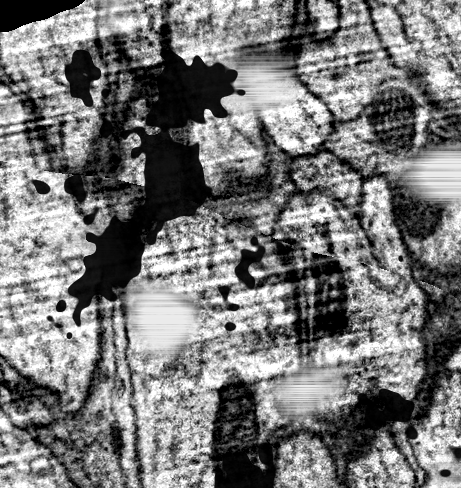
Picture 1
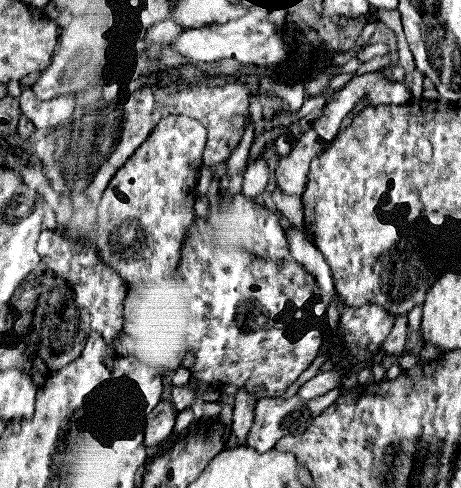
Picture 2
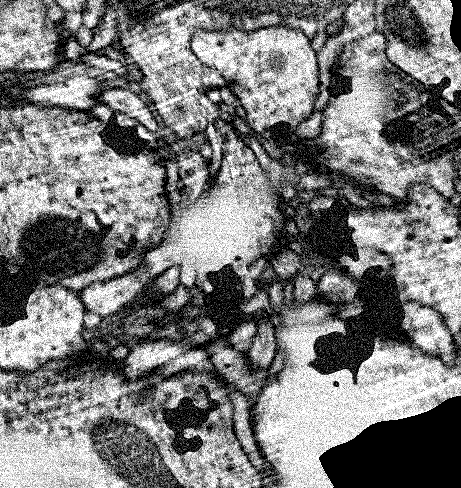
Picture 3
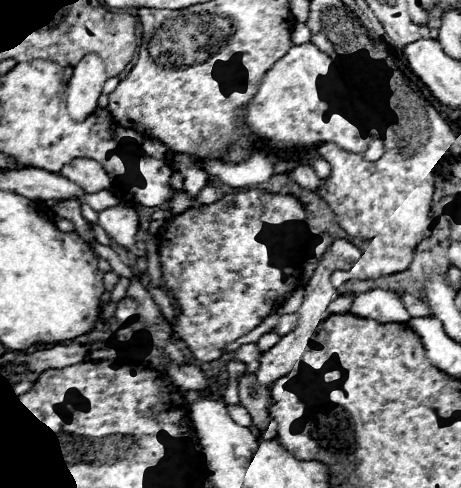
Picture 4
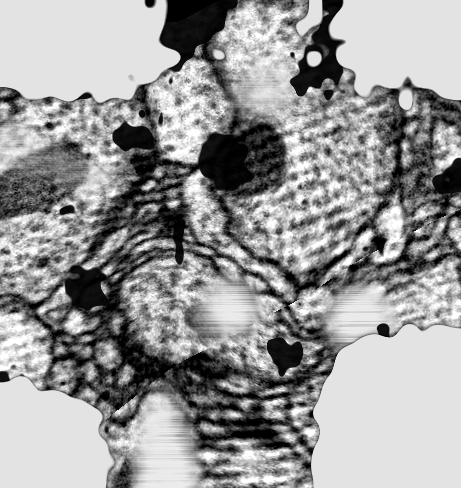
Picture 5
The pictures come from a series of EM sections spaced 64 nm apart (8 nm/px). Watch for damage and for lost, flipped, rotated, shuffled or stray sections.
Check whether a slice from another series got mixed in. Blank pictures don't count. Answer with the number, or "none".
1

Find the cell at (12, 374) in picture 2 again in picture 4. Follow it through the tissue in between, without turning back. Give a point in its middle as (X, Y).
(84, 90)

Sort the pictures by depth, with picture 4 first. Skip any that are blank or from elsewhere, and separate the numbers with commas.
4, 3, 5, 2

